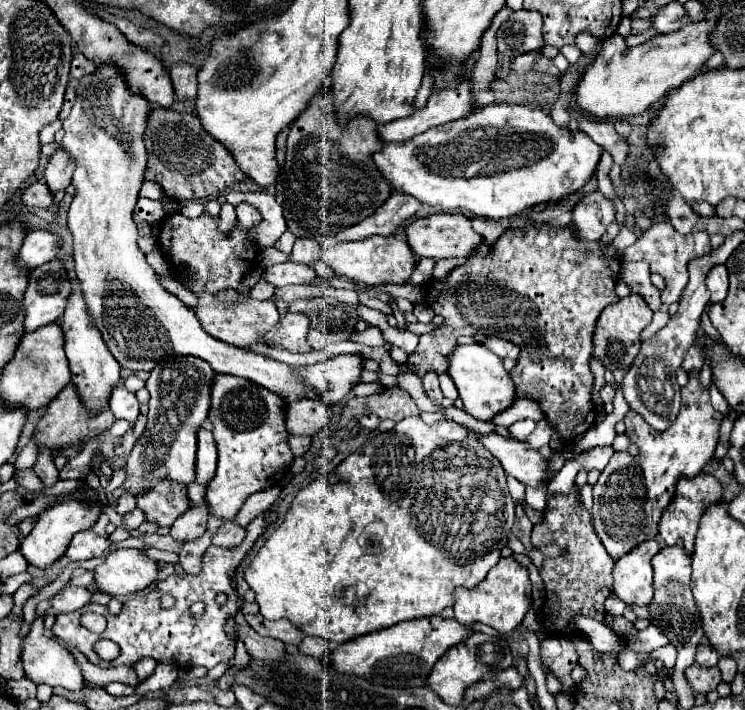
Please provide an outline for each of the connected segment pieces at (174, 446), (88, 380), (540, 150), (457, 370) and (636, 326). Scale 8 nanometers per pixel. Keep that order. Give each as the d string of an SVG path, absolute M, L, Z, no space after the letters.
M192 355L170 357L152 369L146 381L146 389L150 391L148 425L128 457L128 479L120 489L116 489L116 495L122 495L124 491L136 495L140 489L150 487L150 481L158 481L162 477L170 477L184 485L194 481L196 437L204 419L208 419L214 377L216 371L206 361Z
M70 275L68 281L72 285L72 293L68 297L66 311L60 319L60 327L62 327L64 339L66 339L64 349L66 349L66 357L70 361L72 381L74 381L74 385L78 385L78 393L82 393L82 399L86 401L86 407L92 409L92 413L98 413L102 407L106 407L106 399L110 395L110 389L120 379L120 365L110 355L110 349L106 347L106 343L102 339L102 333L98 331L92 315L88 313L78 277Z
M492 103L466 119L430 127L428 131L414 135L412 139L400 143L384 143L380 151L372 153L372 159L382 173L382 179L392 185L394 191L412 195L424 205L440 207L440 211L472 211L480 217L502 219L512 217L528 207L548 201L562 201L568 195L584 187L598 161L602 149L582 131L560 129L554 125L552 117L540 107L512 105L512 103Z
M460 345L448 357L448 375L456 383L464 411L480 421L492 421L498 413L506 411L516 401L516 383L510 373L502 367L502 359L494 357L484 345Z
M630 293L628 297L620 299L614 305L608 305L598 321L596 321L596 331L594 331L594 355L600 357L600 361L604 363L604 367L608 367L610 371L630 365L634 361L634 357L638 355L640 349L640 333L646 325L650 325L652 321L652 311L646 305L644 297Z

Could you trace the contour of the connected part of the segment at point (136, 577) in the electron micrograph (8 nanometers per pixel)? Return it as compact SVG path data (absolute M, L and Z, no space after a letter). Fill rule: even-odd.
M138 549L112 551L106 561L94 569L96 591L110 597L134 595L156 581L156 577L156 561Z

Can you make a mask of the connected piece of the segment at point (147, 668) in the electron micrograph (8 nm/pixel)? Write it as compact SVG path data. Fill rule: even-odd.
M142 657L134 669L136 669L136 675L140 677L140 681L144 681L146 677L150 677L154 673L154 667L156 667L156 661L152 657Z

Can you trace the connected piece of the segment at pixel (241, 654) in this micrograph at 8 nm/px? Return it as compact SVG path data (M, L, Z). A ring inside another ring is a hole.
M238 641L236 643L236 657L234 657L234 667L246 667L248 665L248 661L250 661L250 655L248 655L248 651L246 651L246 647L244 647L244 643L242 641Z

